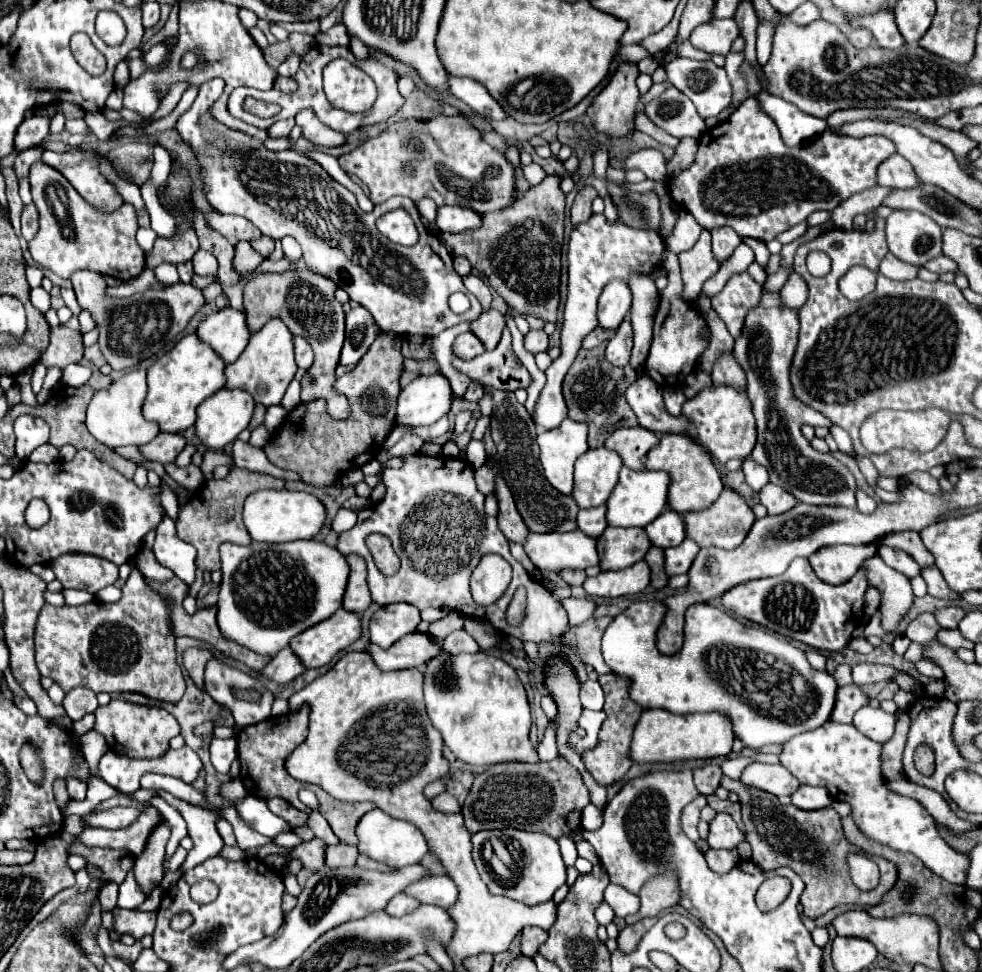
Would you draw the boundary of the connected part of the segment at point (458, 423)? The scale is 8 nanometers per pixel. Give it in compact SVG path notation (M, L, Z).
M463 410L463 412L459 412L457 418L455 418L455 428L449 432L449 440L457 442L457 438L467 430L467 424L469 424L471 418L473 418L473 412L471 412L471 410Z

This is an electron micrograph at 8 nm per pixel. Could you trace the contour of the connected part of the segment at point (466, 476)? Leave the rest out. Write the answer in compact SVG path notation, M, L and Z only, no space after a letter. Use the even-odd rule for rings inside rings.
M411 454L401 468L385 468L383 480L387 486L387 496L381 502L363 508L359 512L357 524L351 530L341 532L335 546L345 556L357 552L365 560L369 572L367 584L373 602L379 606L407 602L419 610L457 608L461 614L487 620L503 636L515 636L523 642L553 642L565 634L568 625L565 608L545 586L533 582L525 568L511 556L509 542L497 528L495 518L489 518L483 512L485 496L477 490L473 468L469 468L465 460ZM371 532L379 532L391 538L395 554L401 558L399 574L387 578L377 570L369 550L365 548L365 536ZM483 552L501 554L513 566L513 588L527 588L527 616L517 628L509 626L505 620L505 610L513 598L513 590L507 590L503 598L487 608L477 606L471 598L469 574L477 566L477 560L483 556Z

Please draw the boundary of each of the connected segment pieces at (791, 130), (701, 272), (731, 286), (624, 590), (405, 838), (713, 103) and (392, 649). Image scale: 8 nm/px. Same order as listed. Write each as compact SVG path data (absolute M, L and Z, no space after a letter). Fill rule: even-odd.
M759 92L759 94L755 94L755 98L759 100L761 108L769 116L773 116L773 122L777 124L781 138L791 148L807 144L811 138L817 138L821 132L827 130L825 120L809 116L809 114L801 112L797 106L793 108L793 104L781 100L777 96L771 96L767 92Z
M709 230L701 232L701 238L691 250L679 254L679 264L681 264L683 284L685 284L683 296L691 304L695 304L703 288L703 282L719 270L719 264L711 254L711 232Z
M733 274L725 288L711 298L713 310L727 324L733 338L741 336L745 316L761 302L761 286L747 274Z
M637 562L625 570L617 572L601 572L595 578L587 578L583 590L589 596L597 598L619 598L627 594L637 594L649 584L649 566L645 562Z
M379 808L367 812L359 822L357 822L357 838L359 838L359 854L373 858L377 862L383 862L391 868L403 868L409 864L419 864L421 858L427 854L427 842L425 836L415 828L411 822L405 820L395 820L381 812Z
M677 56L669 64L665 64L665 70L667 70L667 80L693 100L701 118L717 116L725 106L731 104L733 90L731 90L727 72L725 72L725 68L715 66L711 60L701 62L701 60L691 60L691 58L679 58Z
M413 632L391 644L389 648L377 648L377 644L369 644L367 652L373 656L373 662L383 672L389 670L405 670L405 668L419 668L429 658L437 656L441 646L427 634Z

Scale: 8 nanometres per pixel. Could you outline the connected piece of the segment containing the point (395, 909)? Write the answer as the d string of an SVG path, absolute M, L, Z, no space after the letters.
M407 894L401 896L393 896L393 900L389 900L389 904L385 906L385 912L389 916L405 916L409 912L413 912L419 906L419 902Z

